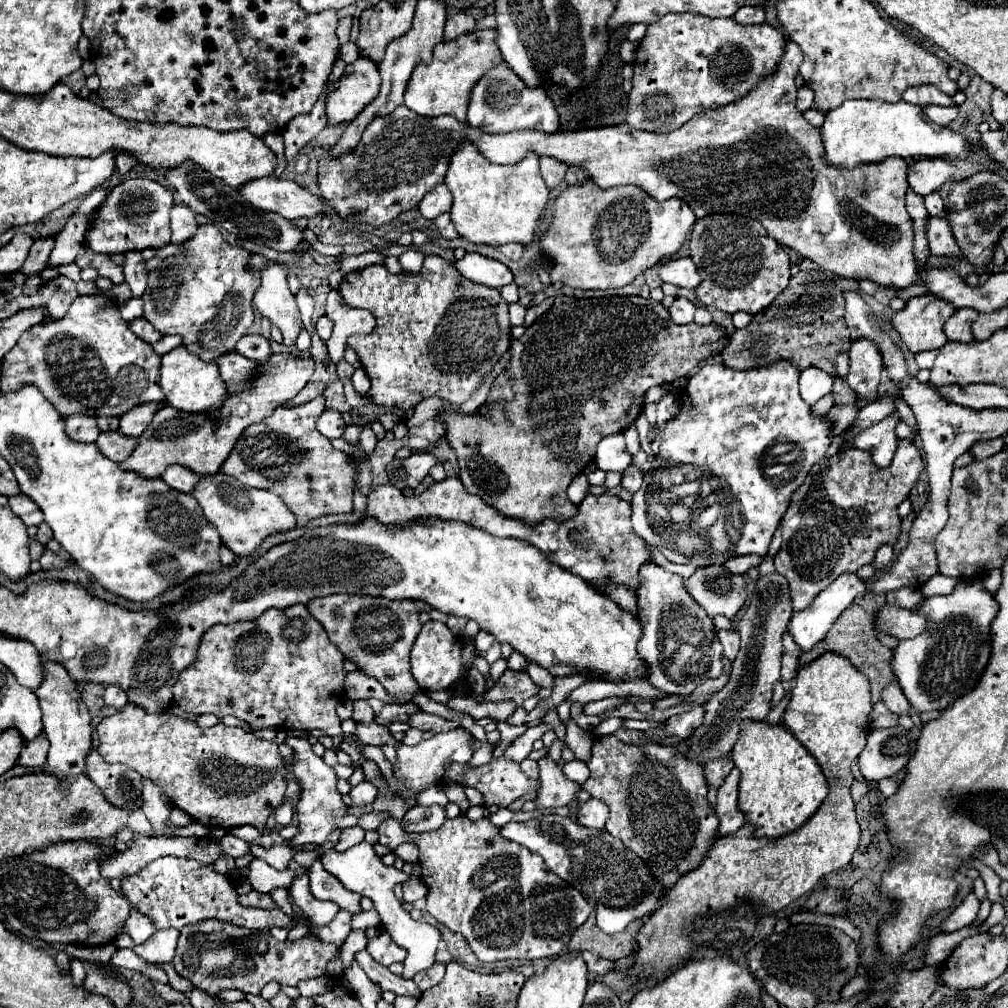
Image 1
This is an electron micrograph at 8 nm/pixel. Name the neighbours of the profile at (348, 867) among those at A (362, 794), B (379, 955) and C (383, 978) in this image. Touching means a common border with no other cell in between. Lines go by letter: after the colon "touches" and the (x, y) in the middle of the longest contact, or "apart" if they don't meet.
A: apart
B: touches (396, 943)
C: touches (405, 978)

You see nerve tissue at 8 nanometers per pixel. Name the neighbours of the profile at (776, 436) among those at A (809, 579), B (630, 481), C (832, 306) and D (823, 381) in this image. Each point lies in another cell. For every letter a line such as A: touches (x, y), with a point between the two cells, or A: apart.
A: touches (796, 489)
B: touches (641, 483)
C: touches (765, 366)
D: touches (800, 393)

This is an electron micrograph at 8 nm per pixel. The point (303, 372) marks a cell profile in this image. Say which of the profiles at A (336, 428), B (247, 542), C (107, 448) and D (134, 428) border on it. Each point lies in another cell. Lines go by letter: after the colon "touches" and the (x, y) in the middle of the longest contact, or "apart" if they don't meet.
A: apart
B: touches (209, 474)
C: touches (130, 453)
D: touches (151, 420)

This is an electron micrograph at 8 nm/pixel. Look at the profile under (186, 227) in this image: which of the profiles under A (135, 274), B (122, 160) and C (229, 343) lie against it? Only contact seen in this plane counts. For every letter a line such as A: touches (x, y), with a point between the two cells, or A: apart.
A: apart
B: apart
C: touches (192, 237)

